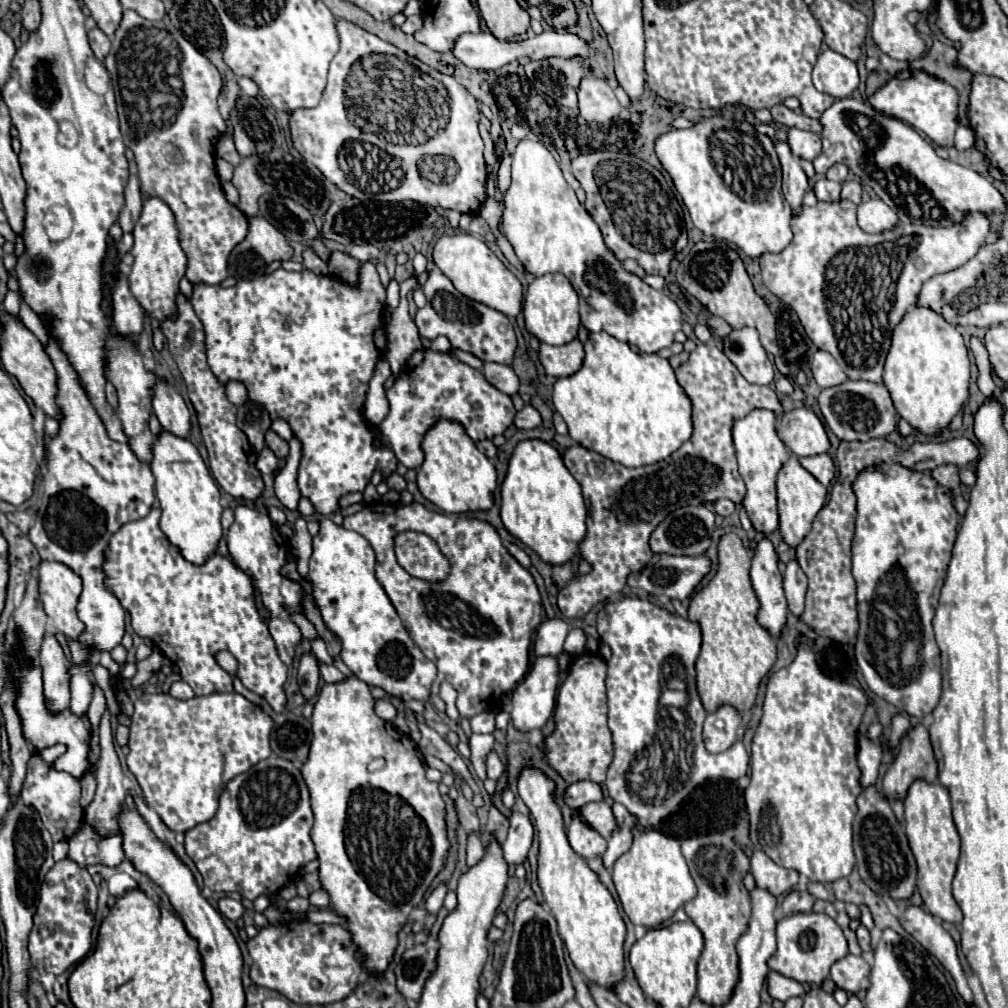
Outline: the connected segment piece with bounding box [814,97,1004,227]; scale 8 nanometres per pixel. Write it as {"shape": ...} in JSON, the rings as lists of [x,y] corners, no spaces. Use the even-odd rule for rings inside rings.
{"shape":[[[846,97],[834,101],[822,115],[820,115],[820,139],[822,139],[822,153],[814,159],[816,173],[826,173],[832,165],[844,163],[864,185],[868,185],[890,209],[896,211],[898,219],[902,223],[912,225],[932,225],[932,227],[950,227],[952,223],[958,223],[962,219],[962,213],[968,211],[1004,211],[1004,199],[994,189],[994,185],[978,175],[976,171],[962,167],[958,163],[952,163],[948,159],[942,159],[936,155],[934,147],[926,143],[910,125],[906,125],[900,119],[882,115],[880,111],[874,111],[870,103],[864,103],[862,99]]]}

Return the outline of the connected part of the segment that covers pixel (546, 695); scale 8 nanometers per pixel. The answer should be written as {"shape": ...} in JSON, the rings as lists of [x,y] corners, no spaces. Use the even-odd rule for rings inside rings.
{"shape":[[[534,659],[530,673],[518,683],[512,695],[512,723],[516,731],[542,729],[554,713],[558,689],[556,659]]]}

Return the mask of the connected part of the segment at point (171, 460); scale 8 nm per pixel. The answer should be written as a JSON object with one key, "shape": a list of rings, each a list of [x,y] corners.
{"shape":[[[162,431],[154,441],[154,459],[150,461],[150,469],[156,479],[156,497],[162,509],[160,529],[168,541],[178,547],[186,561],[204,565],[208,557],[218,553],[218,543],[222,539],[222,505],[214,477],[204,465],[198,449],[188,439],[174,437],[166,431]]]}

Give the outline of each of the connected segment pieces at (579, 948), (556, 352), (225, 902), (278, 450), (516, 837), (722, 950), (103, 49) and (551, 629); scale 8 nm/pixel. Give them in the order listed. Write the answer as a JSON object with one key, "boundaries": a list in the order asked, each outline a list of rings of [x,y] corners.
{"boundaries":[[[[526,767],[520,773],[518,793],[530,807],[530,813],[538,827],[540,855],[538,855],[538,883],[546,905],[558,921],[558,931],[568,947],[570,959],[582,973],[588,985],[600,985],[614,991],[614,985],[624,979],[624,937],[626,925],[618,913],[610,891],[588,869],[588,863],[580,859],[568,845],[568,837],[562,825],[562,815],[554,803],[554,783],[534,767]]],[[[574,339],[568,345],[540,345],[540,363],[546,373],[552,377],[568,377],[574,375],[584,363],[584,345],[580,339]]],[[[224,897],[224,899],[220,899],[220,901],[218,901],[218,911],[220,911],[224,917],[228,917],[228,919],[236,921],[236,919],[240,919],[240,917],[242,917],[244,907],[242,907],[242,903],[240,903],[240,901],[234,901],[234,899]]],[[[268,431],[268,435],[266,435],[266,445],[274,451],[274,455],[276,455],[278,459],[286,459],[286,455],[288,455],[288,443],[286,443],[284,439],[280,439],[274,431]]],[[[512,811],[508,839],[502,845],[502,853],[508,863],[522,863],[526,859],[528,849],[532,845],[532,833],[534,833],[534,827],[530,817],[524,813]]],[[[724,833],[696,837],[690,845],[682,843],[682,855],[698,887],[698,895],[684,905],[684,911],[704,935],[704,949],[698,959],[698,997],[708,1005],[722,1007],[730,999],[738,979],[736,941],[746,931],[750,919],[750,897],[742,883],[750,869],[750,859],[742,847]]],[[[98,27],[92,29],[92,31],[88,31],[88,39],[90,39],[90,47],[92,47],[96,59],[98,61],[104,61],[104,57],[110,51],[110,39]]],[[[558,617],[544,621],[536,631],[534,657],[556,657],[556,655],[560,655],[568,631],[570,631],[570,627]]]]}

